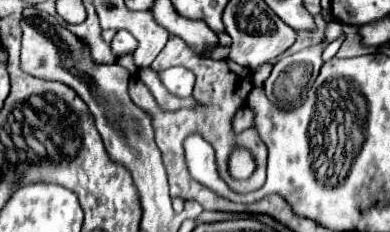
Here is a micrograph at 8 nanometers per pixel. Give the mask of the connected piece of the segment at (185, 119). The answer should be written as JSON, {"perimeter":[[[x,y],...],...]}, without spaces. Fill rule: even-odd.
{"perimeter":[[[171,36],[169,38],[169,44],[165,44],[165,48],[161,50],[161,54],[155,58],[151,68],[155,71],[165,70],[172,66],[183,66],[189,68],[195,76],[197,76],[197,82],[195,82],[195,100],[199,102],[199,106],[195,108],[185,108],[185,110],[177,110],[177,112],[163,112],[157,108],[151,92],[147,90],[147,86],[141,82],[141,80],[131,80],[129,82],[129,94],[133,98],[133,102],[143,108],[145,112],[151,112],[153,116],[153,128],[155,128],[155,140],[157,140],[157,146],[161,148],[163,152],[163,162],[165,162],[165,168],[167,168],[167,176],[169,176],[169,186],[171,186],[171,194],[173,196],[179,196],[179,198],[185,198],[185,200],[197,200],[205,210],[223,210],[223,212],[249,212],[249,214],[267,214],[269,208],[267,206],[237,206],[237,204],[229,204],[229,200],[217,196],[215,192],[207,190],[203,184],[199,184],[197,180],[193,180],[187,172],[187,166],[185,166],[185,156],[183,156],[183,140],[197,132],[197,134],[203,134],[203,138],[207,142],[211,142],[211,146],[215,148],[215,156],[217,166],[219,166],[219,174],[223,176],[223,180],[229,184],[231,190],[235,192],[253,192],[253,190],[259,190],[261,184],[263,184],[263,176],[265,176],[265,166],[267,166],[267,148],[265,144],[261,142],[261,138],[257,136],[255,130],[245,130],[241,134],[235,134],[231,130],[231,118],[233,114],[245,104],[251,88],[252,72],[231,60],[217,60],[215,66],[201,66],[201,58],[193,56],[193,50],[177,36]],[[235,146],[241,146],[241,148],[247,148],[253,158],[255,158],[255,172],[251,174],[251,178],[247,180],[235,180],[233,176],[229,176],[229,156],[233,152]]]}

